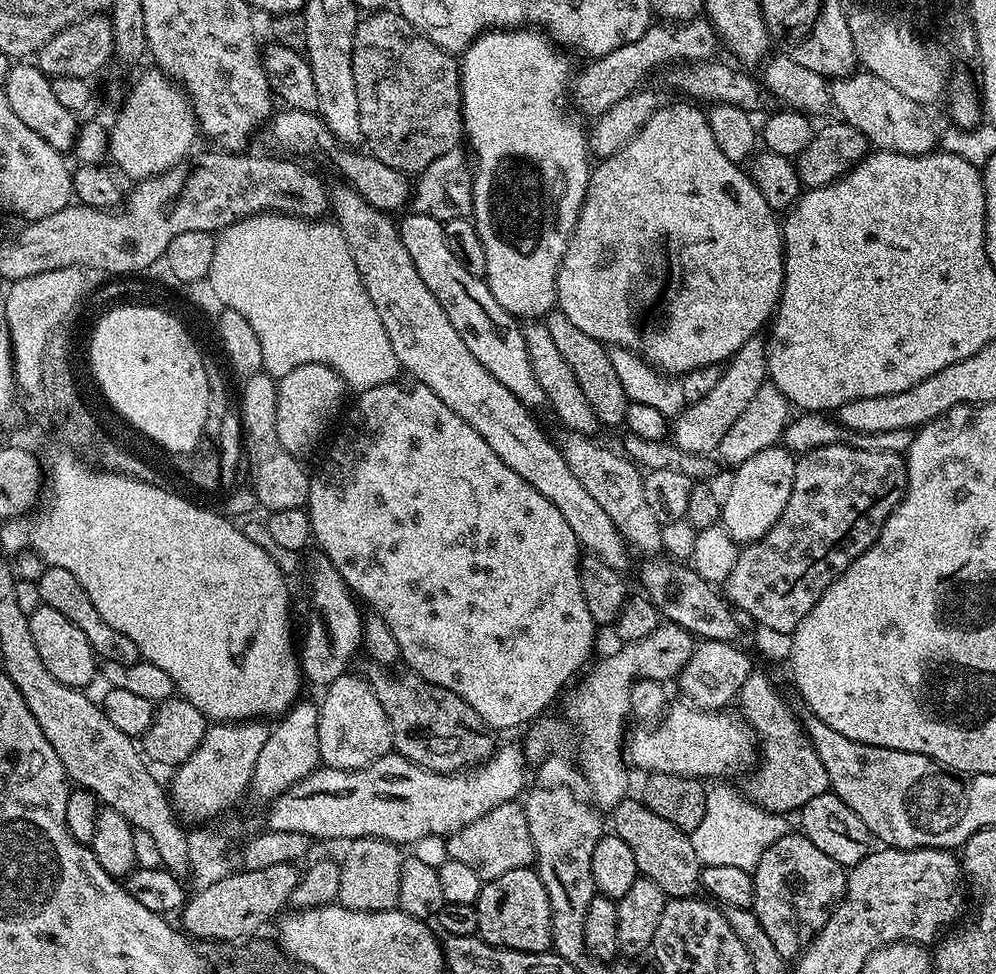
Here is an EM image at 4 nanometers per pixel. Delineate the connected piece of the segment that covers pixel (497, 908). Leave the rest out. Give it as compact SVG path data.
M535 867L510 870L481 887L475 902L478 910L478 935L499 948L523 952L547 952L552 947L550 898Z

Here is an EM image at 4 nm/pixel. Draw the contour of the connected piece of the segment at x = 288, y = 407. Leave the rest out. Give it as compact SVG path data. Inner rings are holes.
M307 363L277 383L279 402L275 410L275 430L282 448L294 457L303 456L325 432L335 414L346 385L333 368L320 363Z

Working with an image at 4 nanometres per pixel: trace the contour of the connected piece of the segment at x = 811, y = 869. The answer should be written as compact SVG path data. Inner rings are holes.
M789 830L778 842L774 842L757 862L752 878L752 906L758 922L766 930L767 937L774 942L778 954L785 958L795 958L803 952L816 934L826 926L826 922L832 916L832 909L844 899L844 893L848 890L848 872L845 865L834 862L827 854L822 854L810 838L806 838L799 830Z

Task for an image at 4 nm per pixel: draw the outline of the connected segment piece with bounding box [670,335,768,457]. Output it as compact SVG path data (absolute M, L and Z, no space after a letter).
M759 335L750 338L723 365L720 377L705 397L689 403L684 411L674 420L670 428L671 443L682 451L692 452L696 457L712 454L719 449L722 438L726 438L726 430L734 426L742 410L750 406L754 394L768 380L768 346Z

